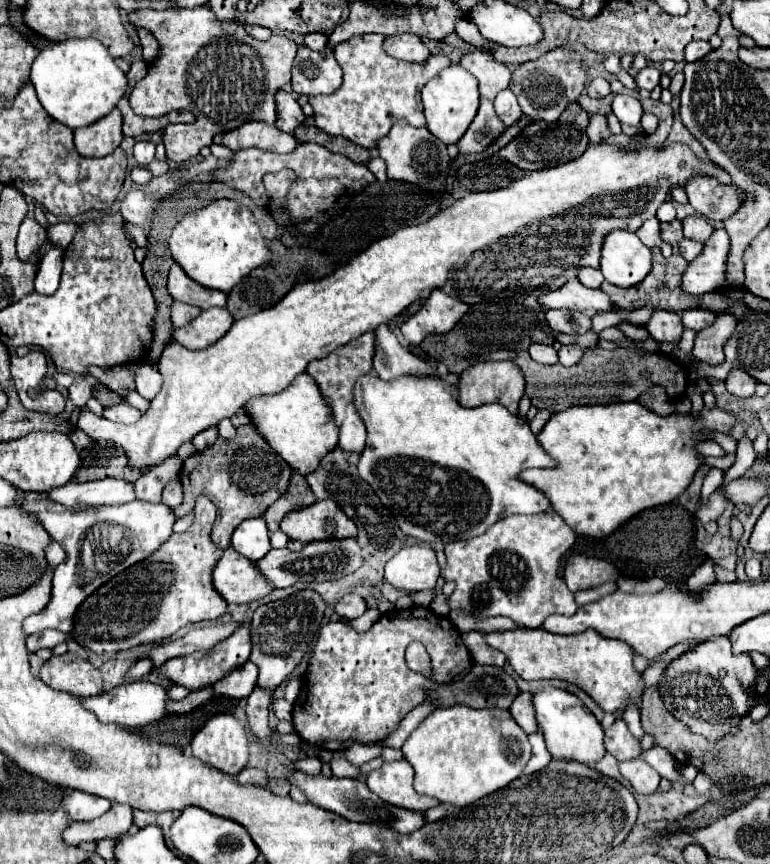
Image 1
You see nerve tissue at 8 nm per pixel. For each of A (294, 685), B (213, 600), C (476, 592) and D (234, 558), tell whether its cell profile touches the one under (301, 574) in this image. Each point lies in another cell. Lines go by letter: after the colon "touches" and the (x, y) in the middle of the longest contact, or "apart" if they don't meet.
A: apart
B: apart
C: apart
D: touches (264, 575)

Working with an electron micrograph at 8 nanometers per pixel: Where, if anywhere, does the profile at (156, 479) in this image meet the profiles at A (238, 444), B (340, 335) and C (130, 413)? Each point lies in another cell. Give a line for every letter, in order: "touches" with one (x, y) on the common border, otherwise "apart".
A: touches (181, 469)
B: touches (161, 462)
C: apart

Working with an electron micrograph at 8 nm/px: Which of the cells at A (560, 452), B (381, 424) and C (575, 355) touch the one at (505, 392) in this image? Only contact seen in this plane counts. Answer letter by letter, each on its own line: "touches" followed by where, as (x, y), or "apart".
A: apart
B: touches (483, 404)
C: apart

